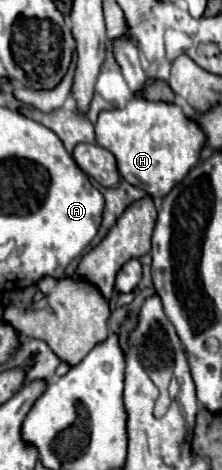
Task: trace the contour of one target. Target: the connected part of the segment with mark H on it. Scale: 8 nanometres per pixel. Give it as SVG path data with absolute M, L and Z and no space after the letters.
M133 98L121 110L101 112L95 122L95 138L99 146L115 156L117 170L125 182L143 188L159 200L199 162L205 144L203 130L189 120L177 104L151 102L145 98Z

